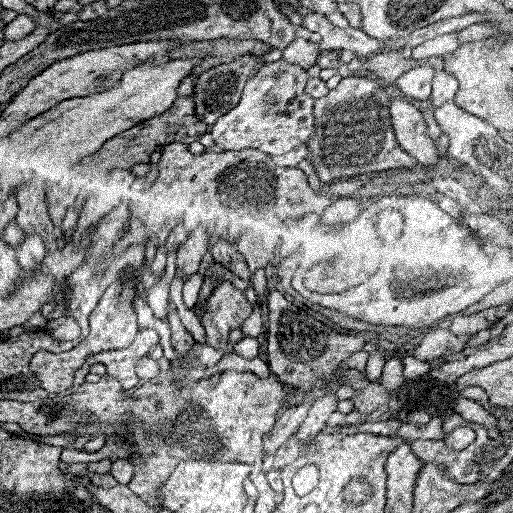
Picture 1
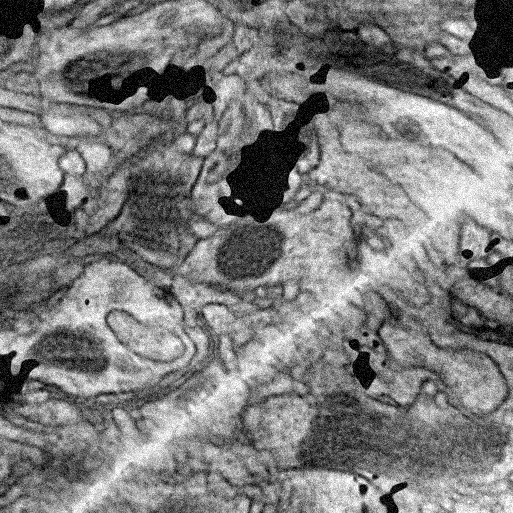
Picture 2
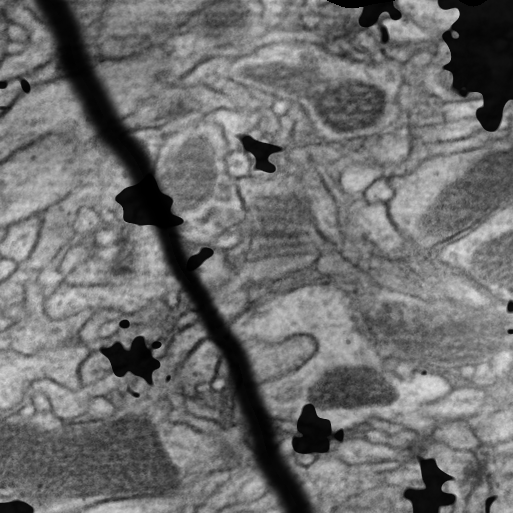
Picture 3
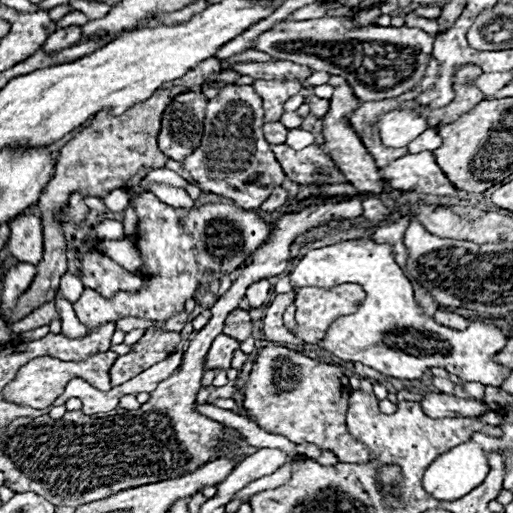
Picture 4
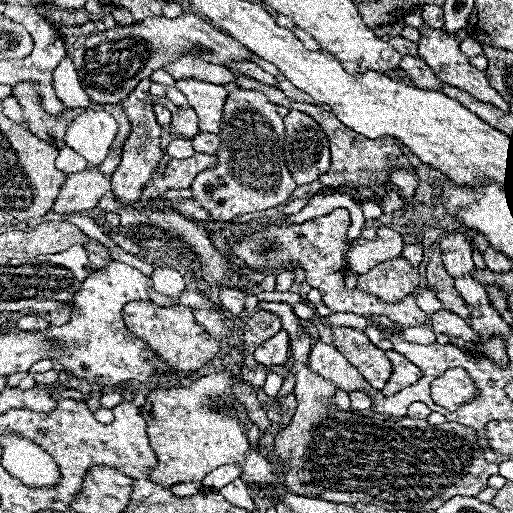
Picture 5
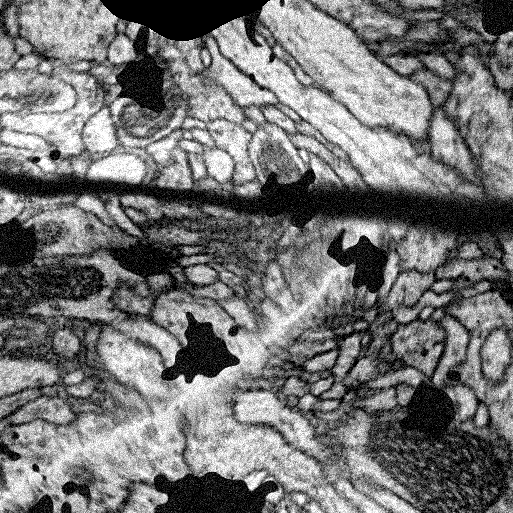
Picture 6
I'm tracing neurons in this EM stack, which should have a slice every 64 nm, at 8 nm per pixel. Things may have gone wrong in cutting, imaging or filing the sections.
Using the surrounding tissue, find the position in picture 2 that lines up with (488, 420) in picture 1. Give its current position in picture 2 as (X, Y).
(11, 494)

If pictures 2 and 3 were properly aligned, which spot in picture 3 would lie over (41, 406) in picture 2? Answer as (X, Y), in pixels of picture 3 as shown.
(369, 446)

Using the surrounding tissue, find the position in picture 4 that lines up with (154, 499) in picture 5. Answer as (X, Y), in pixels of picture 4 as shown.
(352, 476)

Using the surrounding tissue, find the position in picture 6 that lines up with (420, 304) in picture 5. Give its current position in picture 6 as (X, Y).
(459, 253)

